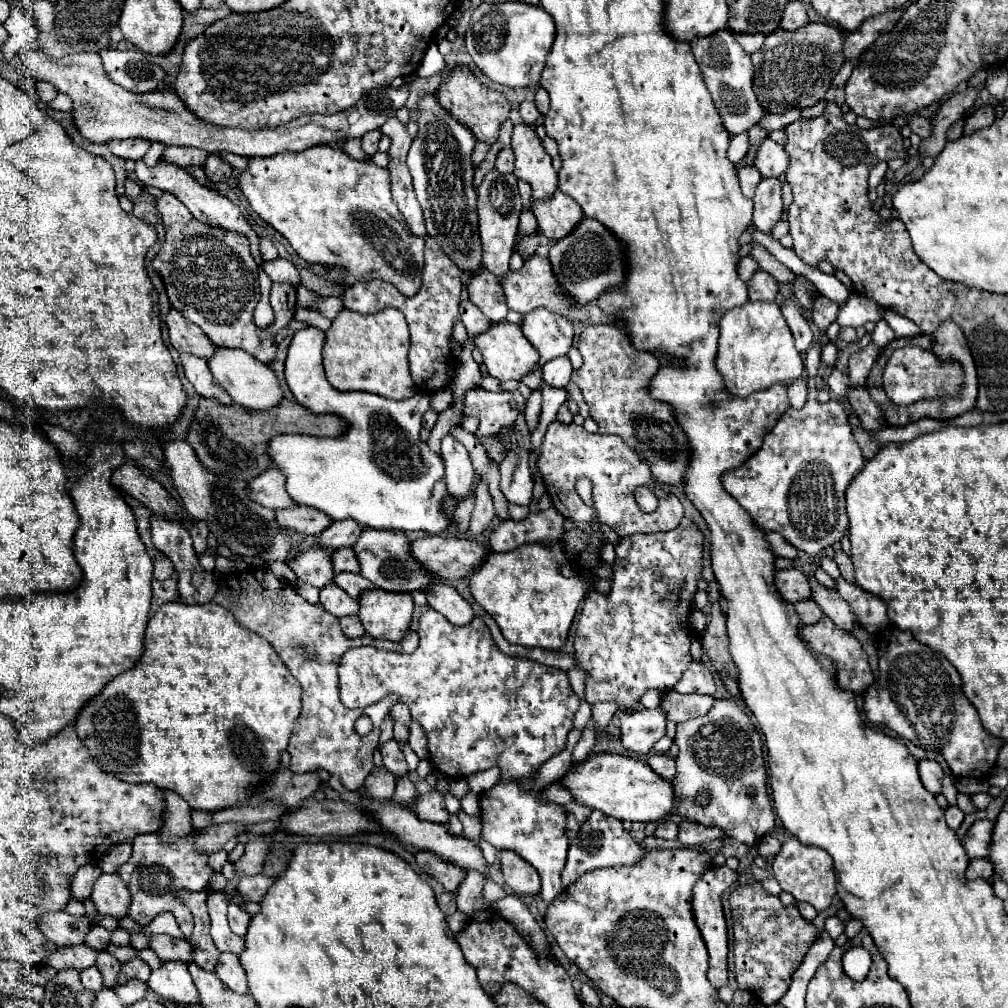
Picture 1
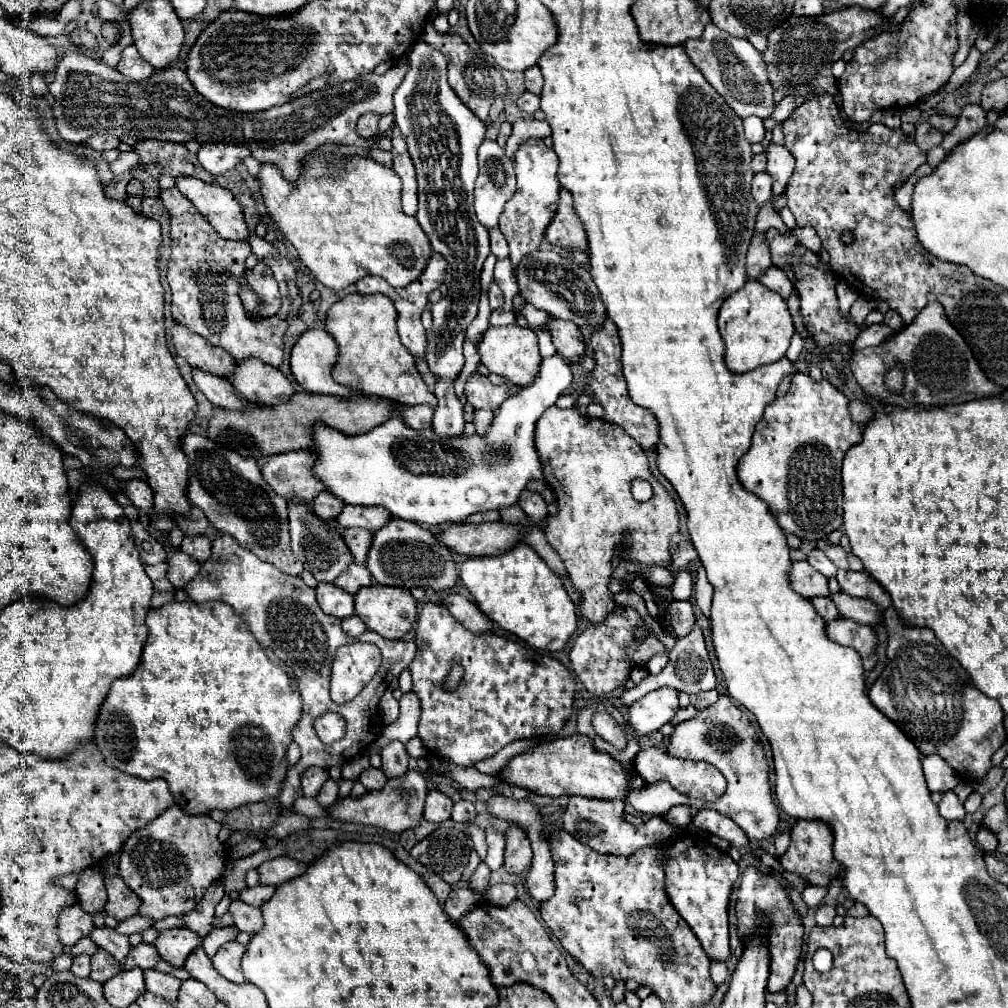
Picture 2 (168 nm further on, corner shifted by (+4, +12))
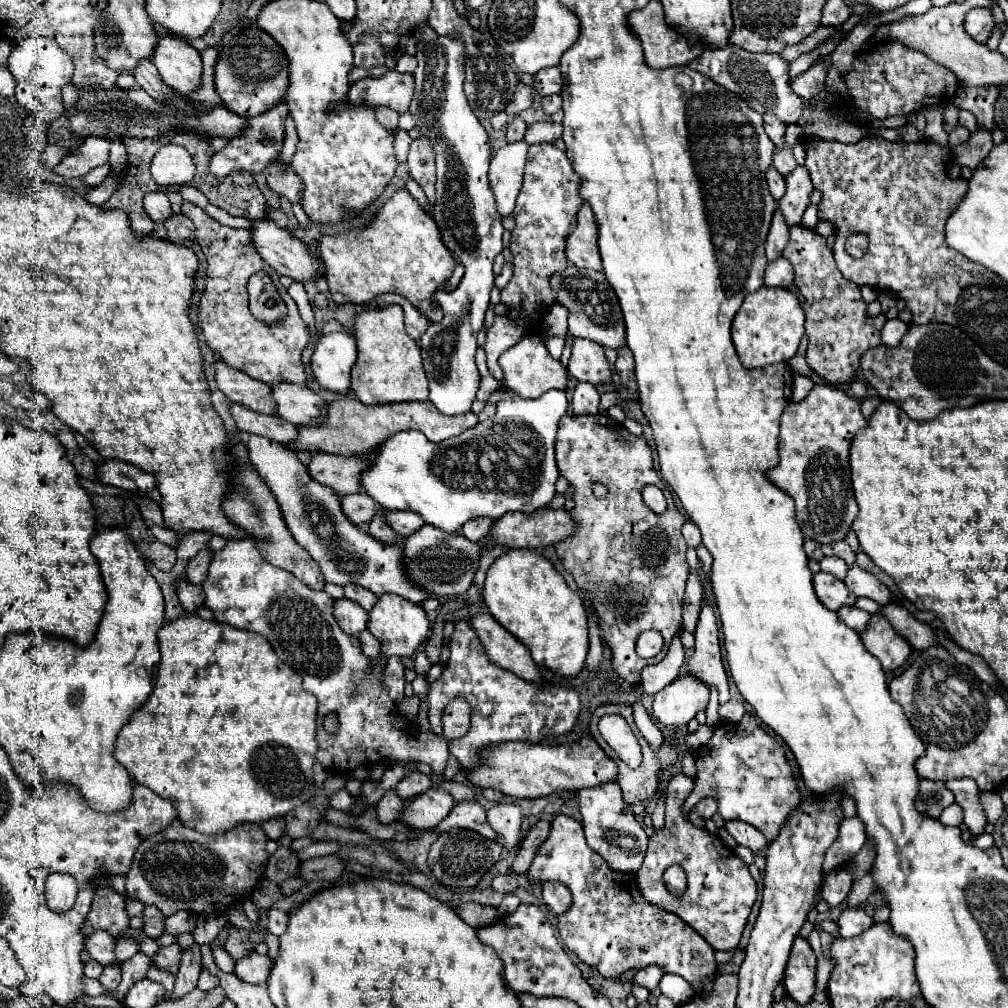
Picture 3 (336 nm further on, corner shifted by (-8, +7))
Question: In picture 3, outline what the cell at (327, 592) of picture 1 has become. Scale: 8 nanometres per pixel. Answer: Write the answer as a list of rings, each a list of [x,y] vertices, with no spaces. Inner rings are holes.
[[[342,597],[334,603],[334,617],[336,617],[338,625],[342,627],[342,631],[350,633],[350,635],[362,633],[368,623],[366,609],[362,609],[362,605],[356,605],[356,601],[350,601],[346,597]]]

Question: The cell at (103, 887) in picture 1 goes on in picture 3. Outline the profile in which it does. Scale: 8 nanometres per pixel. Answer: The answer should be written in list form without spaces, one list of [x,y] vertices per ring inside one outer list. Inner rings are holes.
[[[146,905],[144,913],[142,913],[142,919],[144,919],[144,931],[148,937],[152,939],[158,939],[162,933],[164,933],[164,915],[156,909],[156,905]]]

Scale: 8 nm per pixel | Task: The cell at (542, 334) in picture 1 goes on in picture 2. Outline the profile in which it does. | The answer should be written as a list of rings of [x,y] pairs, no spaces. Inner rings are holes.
[[[552,318],[550,332],[552,332],[558,354],[568,362],[578,362],[586,354],[586,342],[580,328],[576,328],[576,324]]]

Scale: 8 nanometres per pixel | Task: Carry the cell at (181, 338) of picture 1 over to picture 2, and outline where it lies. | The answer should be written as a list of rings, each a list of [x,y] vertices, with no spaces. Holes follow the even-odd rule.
[[[182,324],[174,326],[172,340],[174,340],[176,354],[182,356],[192,368],[198,368],[222,378],[228,378],[236,368],[236,360],[228,352],[224,352],[222,348],[210,346],[202,336],[188,332],[188,328],[184,328]]]

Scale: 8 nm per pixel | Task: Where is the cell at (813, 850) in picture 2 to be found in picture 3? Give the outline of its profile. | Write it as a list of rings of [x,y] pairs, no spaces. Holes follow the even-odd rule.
[[[858,817],[842,819],[840,835],[824,855],[822,871],[832,873],[832,871],[840,869],[842,865],[846,865],[864,847],[864,843],[866,843],[864,823]]]

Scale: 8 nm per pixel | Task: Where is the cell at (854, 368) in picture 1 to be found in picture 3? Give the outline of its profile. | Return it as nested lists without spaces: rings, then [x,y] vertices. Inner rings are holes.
[[[888,319],[886,325],[882,327],[882,333],[880,333],[880,337],[882,337],[880,345],[888,345],[888,347],[898,345],[906,331],[908,331],[906,323],[902,323],[900,319]]]

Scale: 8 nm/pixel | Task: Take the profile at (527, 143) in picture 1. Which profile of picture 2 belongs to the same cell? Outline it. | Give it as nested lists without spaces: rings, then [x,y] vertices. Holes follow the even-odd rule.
[[[526,140],[520,144],[518,152],[514,154],[514,170],[518,178],[518,188],[514,196],[506,202],[504,212],[500,214],[498,228],[502,230],[508,246],[510,246],[510,262],[516,270],[520,260],[538,250],[548,224],[552,222],[556,208],[558,208],[558,192],[560,184],[556,178],[558,170],[558,156],[552,148],[544,146],[542,140]]]

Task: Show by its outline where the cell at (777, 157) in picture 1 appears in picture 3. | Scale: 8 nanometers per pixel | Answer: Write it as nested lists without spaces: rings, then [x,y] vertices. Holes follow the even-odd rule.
[[[798,165],[786,175],[786,195],[778,201],[778,209],[789,227],[800,224],[804,209],[810,203],[812,189],[810,173],[804,165]]]

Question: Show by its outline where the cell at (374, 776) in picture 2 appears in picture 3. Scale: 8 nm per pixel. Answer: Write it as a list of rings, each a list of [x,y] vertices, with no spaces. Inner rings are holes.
[[[386,791],[382,795],[382,799],[378,801],[378,805],[376,805],[376,813],[378,813],[378,819],[382,823],[396,821],[400,809],[402,809],[402,799],[398,797],[396,791]]]

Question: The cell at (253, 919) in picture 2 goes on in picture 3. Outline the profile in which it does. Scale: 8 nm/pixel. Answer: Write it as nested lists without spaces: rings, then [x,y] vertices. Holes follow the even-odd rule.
[[[274,907],[268,911],[268,931],[272,935],[280,937],[286,931],[286,921],[288,921],[288,915],[284,911],[278,911]]]

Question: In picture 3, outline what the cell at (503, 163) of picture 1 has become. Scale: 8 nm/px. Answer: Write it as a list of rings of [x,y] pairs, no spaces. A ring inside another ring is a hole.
[[[516,117],[516,119],[510,121],[510,125],[506,129],[506,139],[508,139],[508,143],[522,141],[524,139],[524,133],[526,133],[526,123],[520,117]]]

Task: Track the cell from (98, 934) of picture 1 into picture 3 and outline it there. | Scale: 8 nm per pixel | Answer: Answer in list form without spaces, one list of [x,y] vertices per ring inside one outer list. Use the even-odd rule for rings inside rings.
[[[136,953],[136,957],[132,957],[132,959],[128,959],[128,961],[124,961],[120,967],[122,967],[122,983],[120,983],[120,987],[116,989],[116,997],[118,997],[118,1001],[124,1001],[124,995],[126,995],[126,991],[136,983],[136,981],[140,981],[140,979],[144,979],[146,977],[146,971],[150,969],[150,957],[146,957],[144,953]]]

